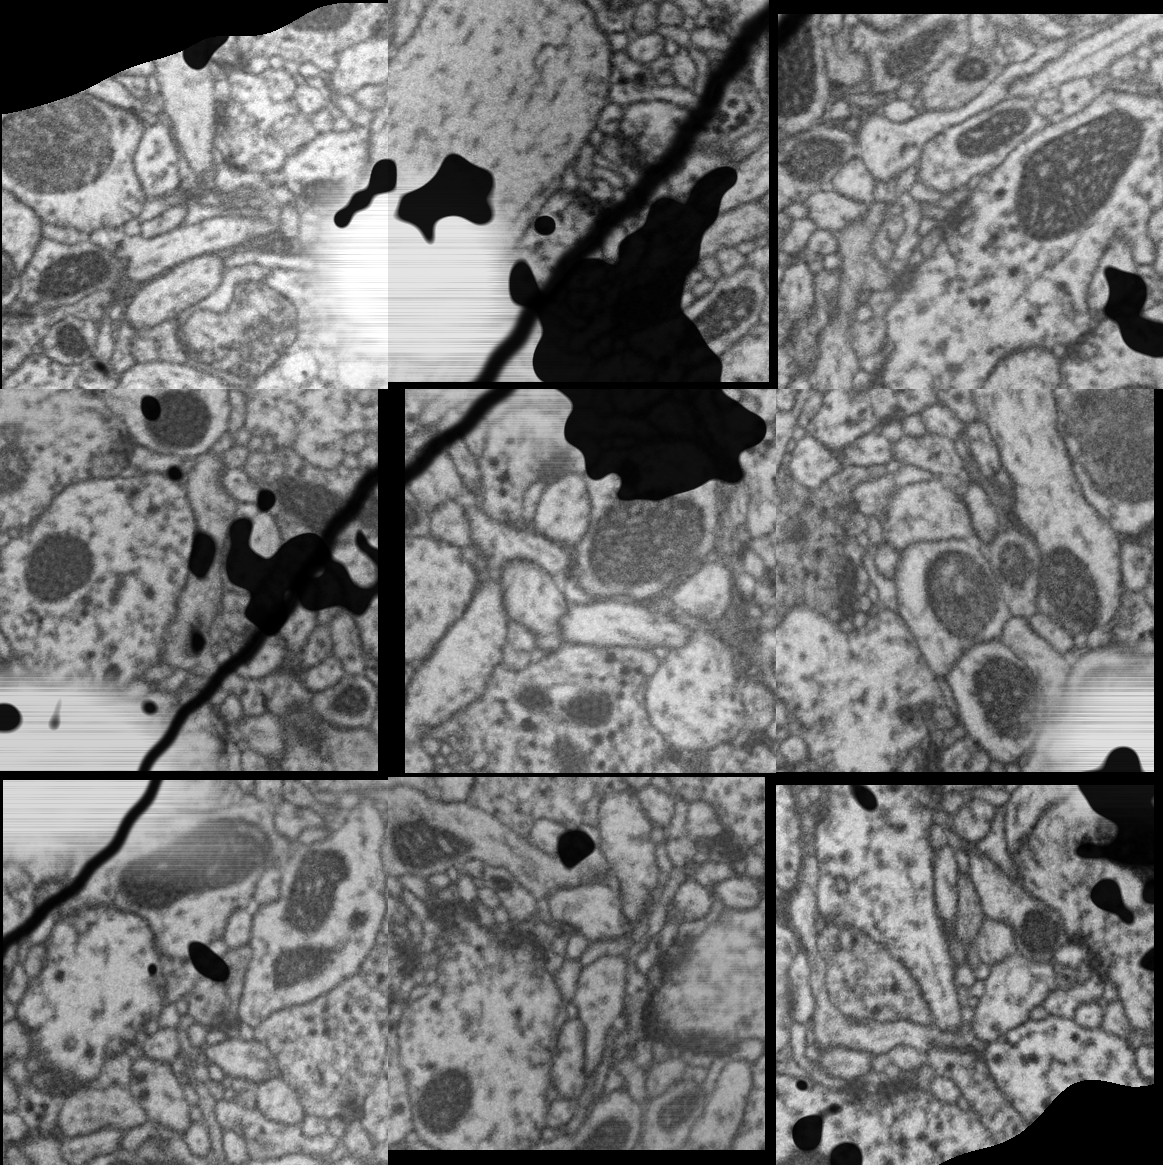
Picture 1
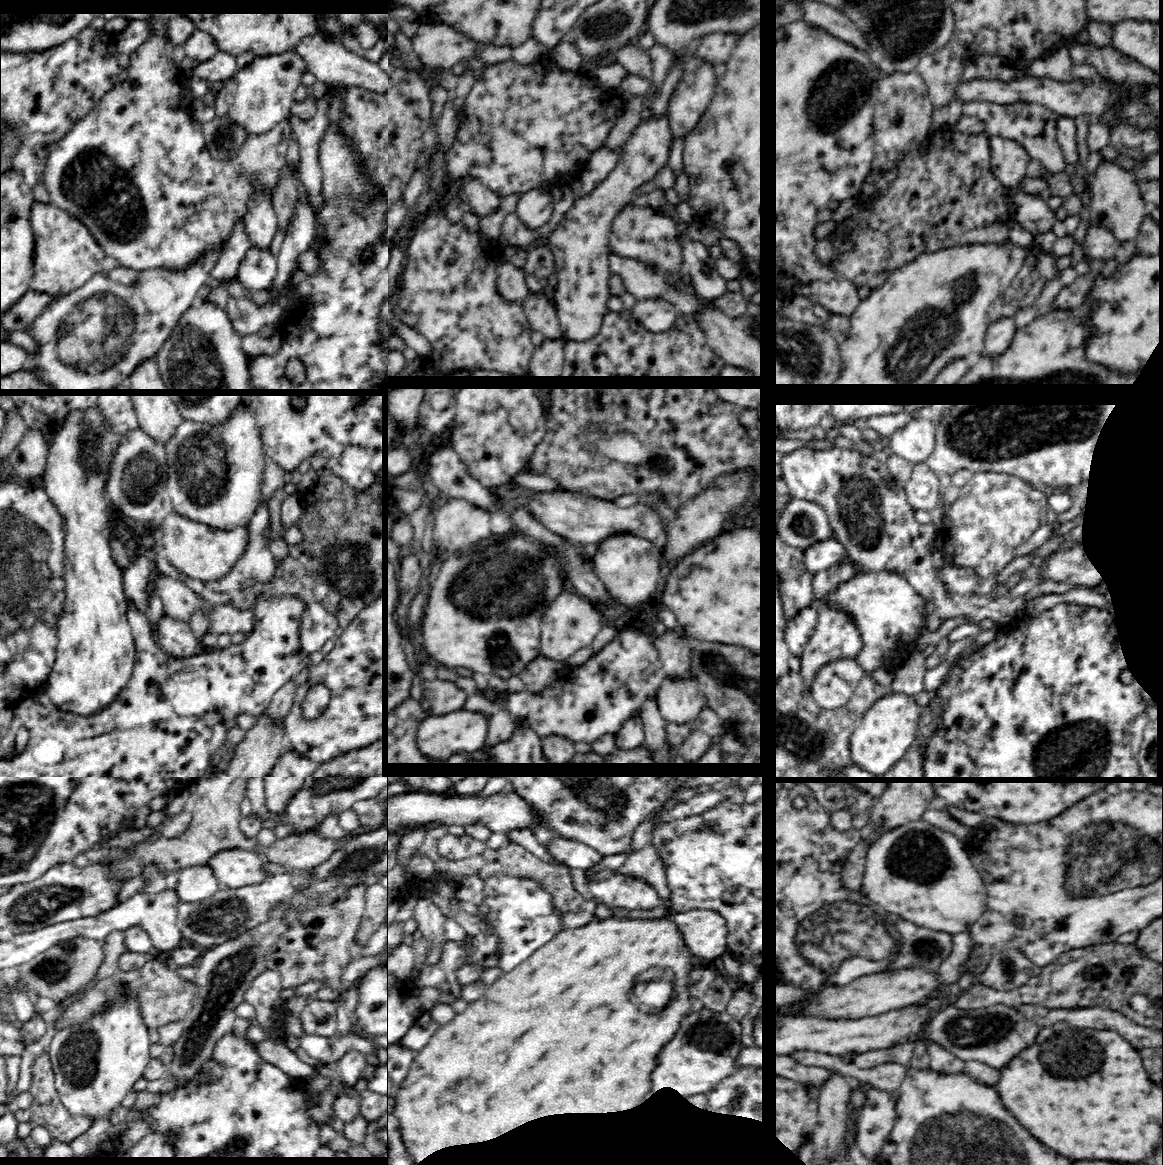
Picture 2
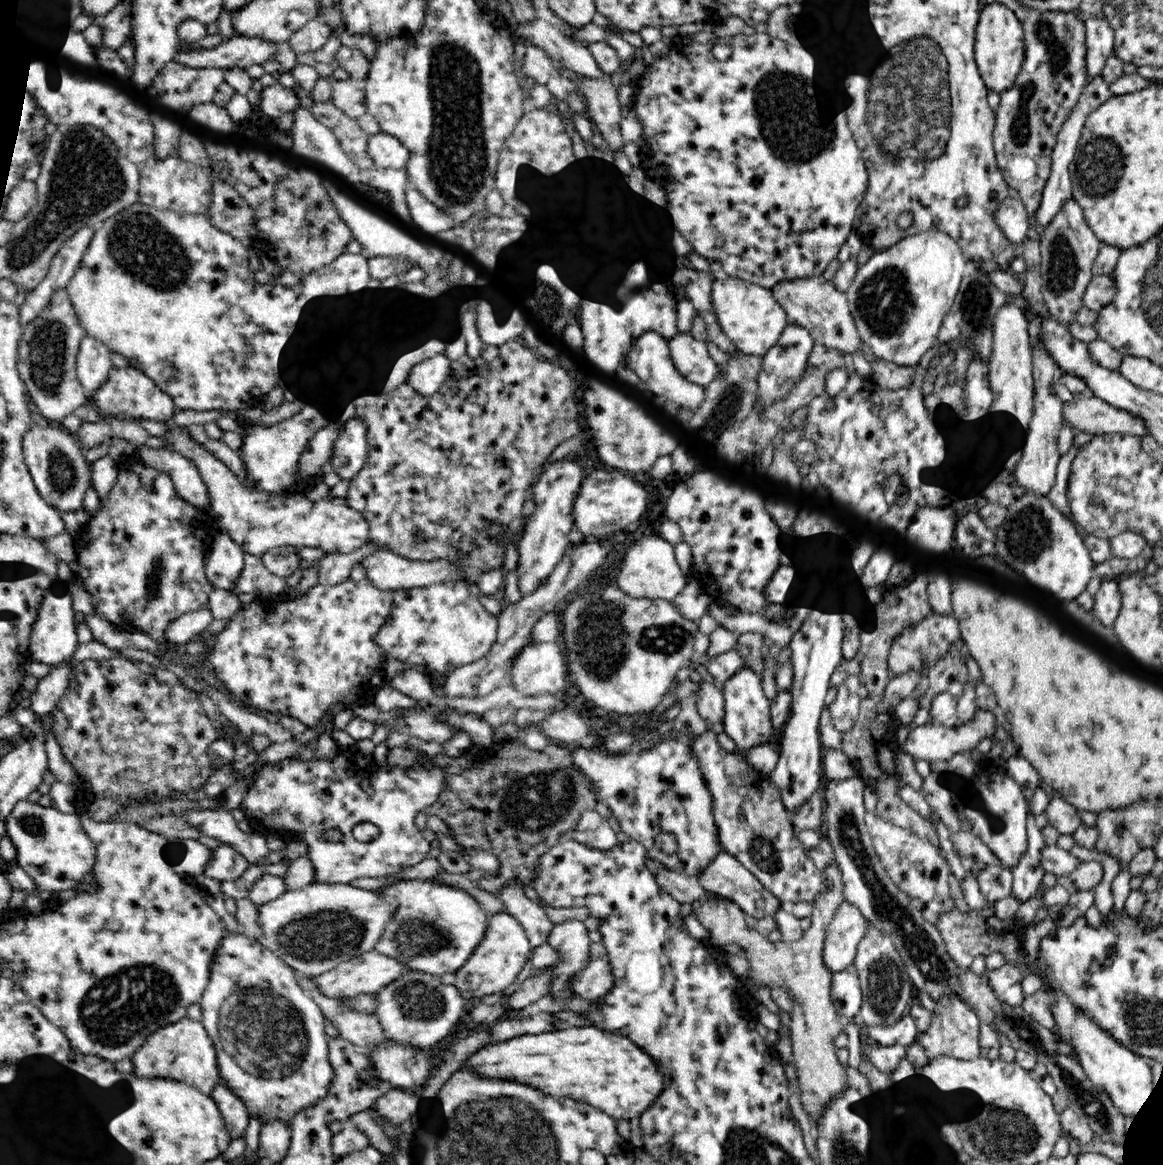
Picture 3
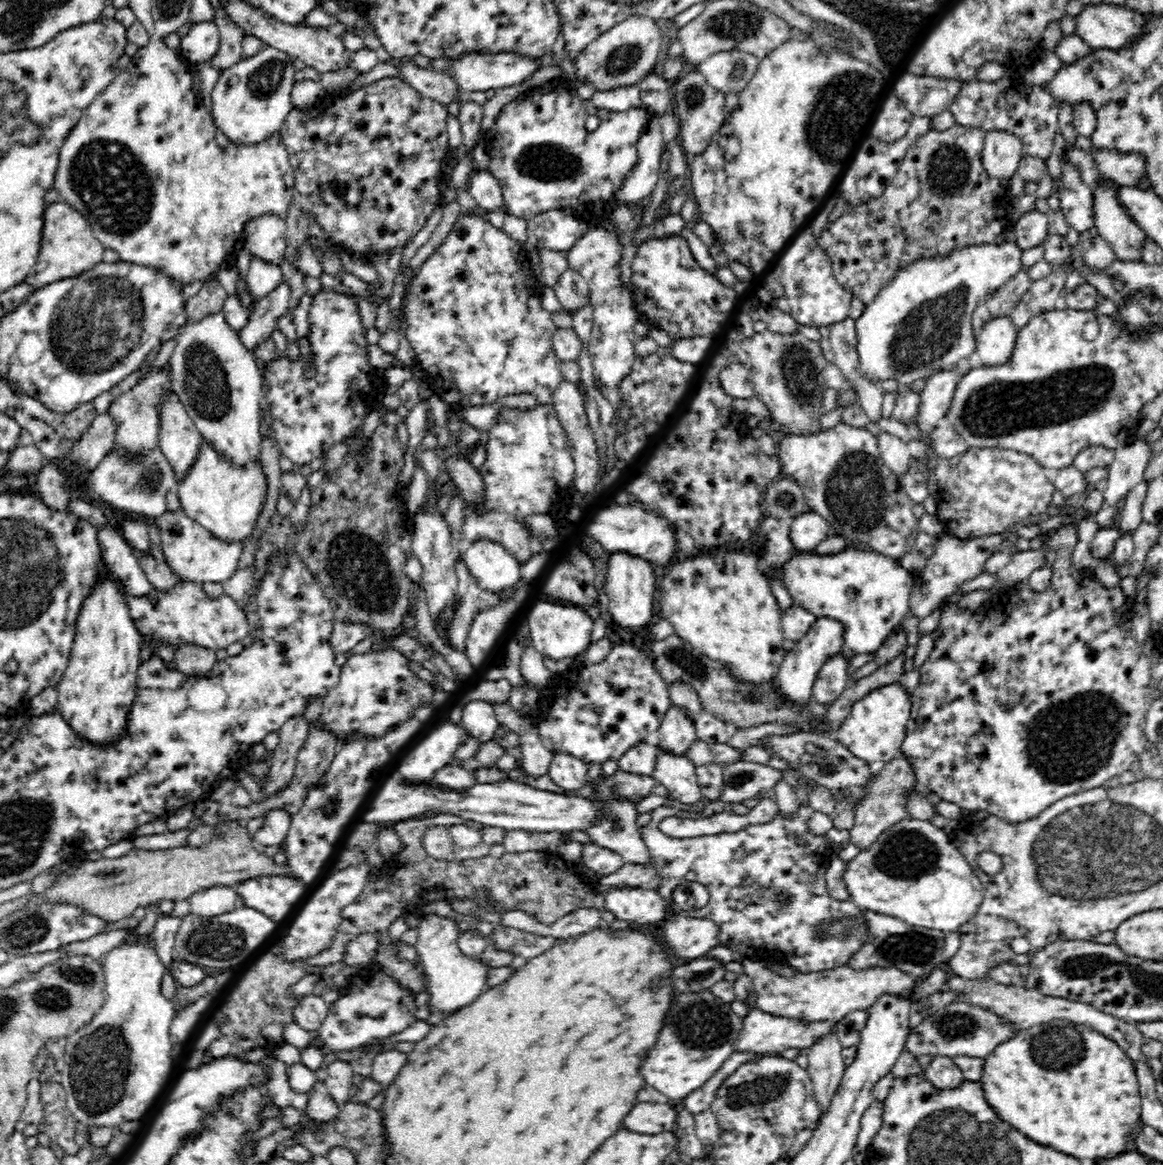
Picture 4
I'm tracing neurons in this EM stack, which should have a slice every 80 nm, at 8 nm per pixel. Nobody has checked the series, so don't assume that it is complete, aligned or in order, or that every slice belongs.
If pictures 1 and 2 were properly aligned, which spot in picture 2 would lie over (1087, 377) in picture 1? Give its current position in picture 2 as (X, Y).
(28, 658)

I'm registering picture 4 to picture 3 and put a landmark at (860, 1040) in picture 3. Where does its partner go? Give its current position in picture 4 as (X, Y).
(168, 922)

